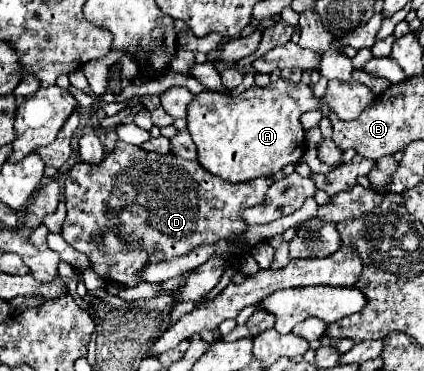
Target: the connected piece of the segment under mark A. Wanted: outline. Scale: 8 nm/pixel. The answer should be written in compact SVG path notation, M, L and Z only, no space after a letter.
M279 78L269 86L251 86L241 94L223 94L223 92L201 92L187 106L187 130L193 136L193 142L199 152L199 164L211 174L229 180L229 182L247 182L259 176L271 178L277 170L283 170L287 164L295 164L305 154L305 130L301 126L301 114L315 110L313 92L307 84L293 84Z

